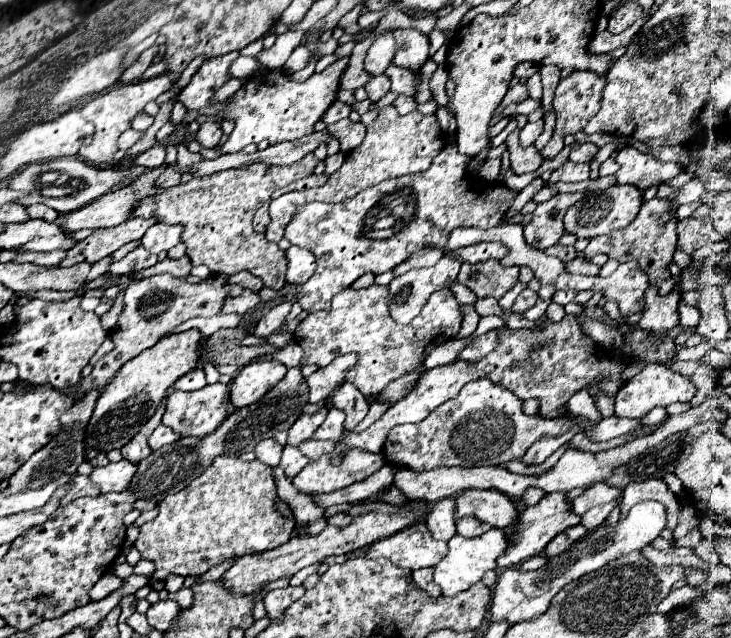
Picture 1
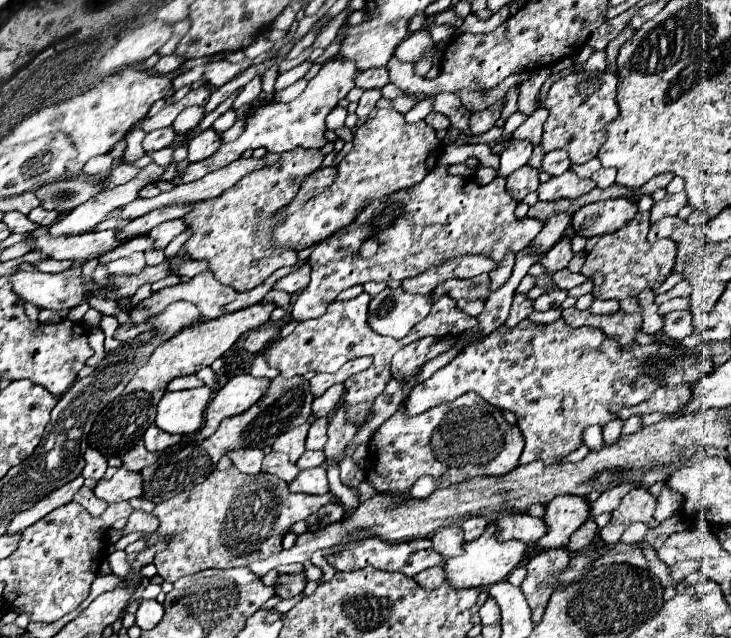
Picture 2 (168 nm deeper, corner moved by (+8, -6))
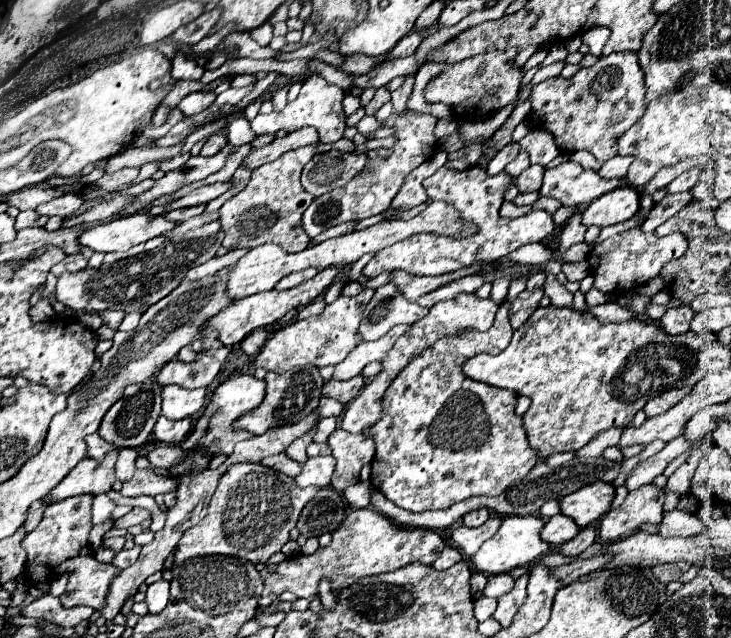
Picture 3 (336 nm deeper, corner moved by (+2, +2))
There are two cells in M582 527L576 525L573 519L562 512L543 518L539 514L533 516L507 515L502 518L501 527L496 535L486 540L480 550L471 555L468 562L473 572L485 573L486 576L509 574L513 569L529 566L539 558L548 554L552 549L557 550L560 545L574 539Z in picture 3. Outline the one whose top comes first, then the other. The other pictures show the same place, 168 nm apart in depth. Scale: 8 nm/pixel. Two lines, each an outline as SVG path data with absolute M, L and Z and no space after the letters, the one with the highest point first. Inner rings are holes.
M558 512L558 514L550 516L550 518L545 518L541 537L551 544L552 549L557 550L563 543L574 539L581 529L582 527L576 525L573 519L566 517L562 512Z
M539 514L533 516L507 515L507 517L503 517L501 527L499 527L496 535L486 540L480 550L468 559L471 570L490 576L509 574L515 568L528 567L533 564L533 562L552 551L551 544L541 537L544 524L545 518L539 516Z

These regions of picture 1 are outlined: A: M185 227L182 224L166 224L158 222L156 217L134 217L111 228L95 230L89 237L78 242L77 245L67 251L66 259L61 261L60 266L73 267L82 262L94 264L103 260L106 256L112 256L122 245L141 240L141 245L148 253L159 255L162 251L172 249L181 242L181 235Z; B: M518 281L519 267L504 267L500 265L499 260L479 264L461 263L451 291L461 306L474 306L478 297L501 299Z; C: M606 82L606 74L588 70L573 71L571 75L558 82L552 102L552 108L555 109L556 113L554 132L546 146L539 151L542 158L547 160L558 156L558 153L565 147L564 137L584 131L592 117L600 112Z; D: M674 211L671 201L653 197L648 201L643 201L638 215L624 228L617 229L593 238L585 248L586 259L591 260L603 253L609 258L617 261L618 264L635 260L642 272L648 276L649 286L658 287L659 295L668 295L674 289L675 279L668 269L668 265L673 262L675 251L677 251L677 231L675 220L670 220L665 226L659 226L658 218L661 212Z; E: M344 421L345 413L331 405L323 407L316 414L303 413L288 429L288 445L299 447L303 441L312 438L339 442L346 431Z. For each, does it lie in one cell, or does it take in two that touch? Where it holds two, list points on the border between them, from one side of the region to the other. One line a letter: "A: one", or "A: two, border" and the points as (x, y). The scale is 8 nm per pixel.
A: two, border (159, 222), (149, 227), (143, 233), (141, 239)
B: two, border (456, 282), (467, 286), (475, 294), (476, 298)
C: one
D: one
E: two, border (328, 406), (326, 408), (326, 416), (314, 431), (313, 437)

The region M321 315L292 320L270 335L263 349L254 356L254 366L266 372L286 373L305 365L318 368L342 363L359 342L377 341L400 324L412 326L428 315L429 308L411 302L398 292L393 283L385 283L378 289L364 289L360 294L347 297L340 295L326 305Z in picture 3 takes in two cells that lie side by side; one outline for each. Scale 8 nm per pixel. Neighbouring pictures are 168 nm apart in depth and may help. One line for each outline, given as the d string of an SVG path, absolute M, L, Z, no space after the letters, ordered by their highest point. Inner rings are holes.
M385 283L375 289L358 326L361 342L377 341L400 324L412 326L428 315L429 308L411 302L398 292L393 283Z
M364 289L360 294L351 297L340 295L333 303L326 305L321 315L292 320L290 324L281 326L279 331L267 338L263 349L254 356L254 366L265 369L266 372L281 374L305 365L323 368L342 363L361 342L358 326L362 312L370 303L374 292L372 289Z

